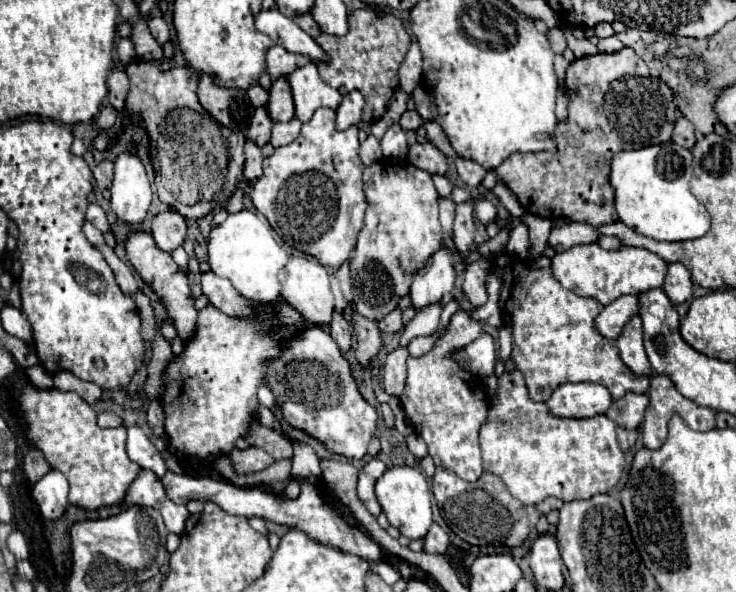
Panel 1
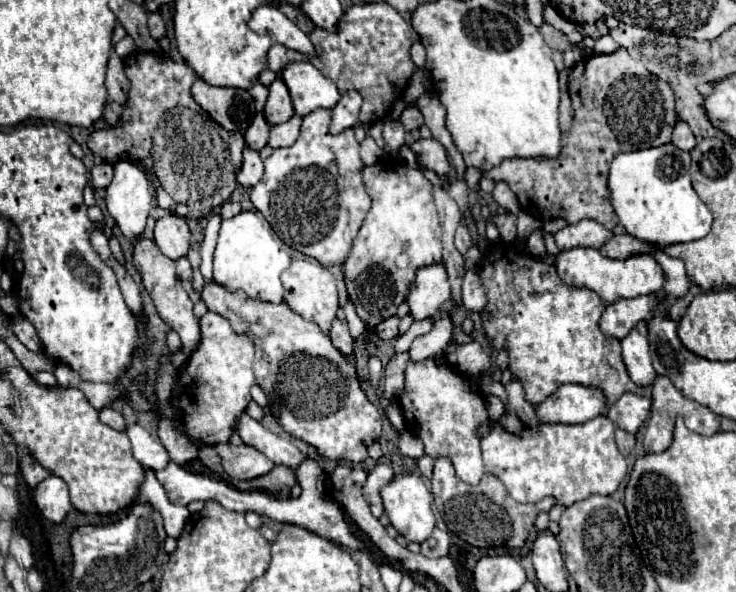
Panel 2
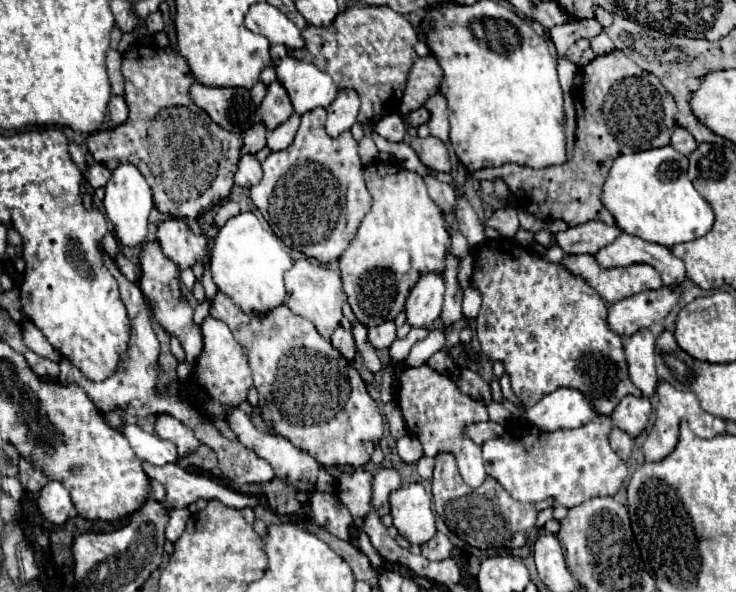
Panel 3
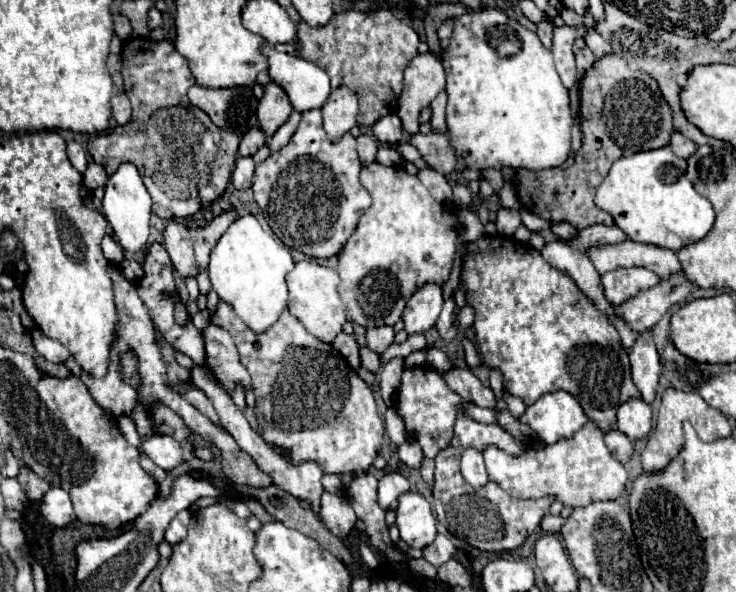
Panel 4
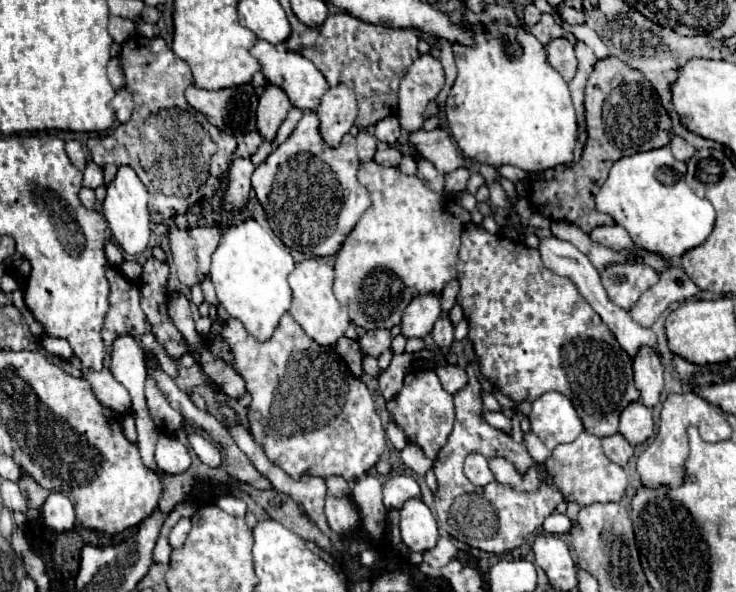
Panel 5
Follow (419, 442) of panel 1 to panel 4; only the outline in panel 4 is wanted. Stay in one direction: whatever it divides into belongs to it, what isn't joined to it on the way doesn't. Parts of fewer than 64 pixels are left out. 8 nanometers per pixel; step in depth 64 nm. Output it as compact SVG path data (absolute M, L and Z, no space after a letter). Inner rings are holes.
M408 438L404 444L398 446L398 456L410 468L420 468L420 464L424 460L424 454L422 454L420 444L416 440L412 440L412 438Z

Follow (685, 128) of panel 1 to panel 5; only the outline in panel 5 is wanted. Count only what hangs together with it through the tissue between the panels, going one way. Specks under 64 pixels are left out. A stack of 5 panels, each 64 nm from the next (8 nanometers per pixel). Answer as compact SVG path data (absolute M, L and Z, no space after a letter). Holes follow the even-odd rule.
M672 136L672 142L670 142L670 150L672 150L672 154L678 158L678 160L690 160L692 156L694 156L694 146L690 146L684 138L680 138L680 136Z

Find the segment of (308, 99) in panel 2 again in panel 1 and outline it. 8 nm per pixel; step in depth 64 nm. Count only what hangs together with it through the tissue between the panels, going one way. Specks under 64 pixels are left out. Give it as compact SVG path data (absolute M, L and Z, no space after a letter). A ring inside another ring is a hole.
M308 62L306 66L292 72L288 80L292 86L292 94L294 94L296 118L300 122L308 122L312 114L322 106L336 110L342 102L342 94L322 82L314 62Z

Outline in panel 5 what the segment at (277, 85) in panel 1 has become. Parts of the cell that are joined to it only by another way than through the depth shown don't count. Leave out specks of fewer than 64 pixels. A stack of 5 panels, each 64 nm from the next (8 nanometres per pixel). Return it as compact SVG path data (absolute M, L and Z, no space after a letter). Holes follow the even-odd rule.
M268 84L258 104L258 132L264 140L274 140L280 124L284 122L288 110L292 108L286 92L274 84Z

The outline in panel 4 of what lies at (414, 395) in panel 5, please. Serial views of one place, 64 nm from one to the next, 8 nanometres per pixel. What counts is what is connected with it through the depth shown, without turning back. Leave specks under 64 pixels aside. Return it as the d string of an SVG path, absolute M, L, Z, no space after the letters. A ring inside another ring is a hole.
M406 368L402 374L402 384L400 384L396 402L398 402L398 410L400 410L398 414L402 416L402 420L406 424L408 436L418 440L426 458L434 458L440 450L444 450L450 444L452 426L454 426L456 414L458 414L458 404L470 404L470 418L472 420L478 420L484 424L496 422L494 410L480 408L474 402L464 400L460 394L456 394L448 388L442 374L438 374L436 370L430 370L430 368Z

